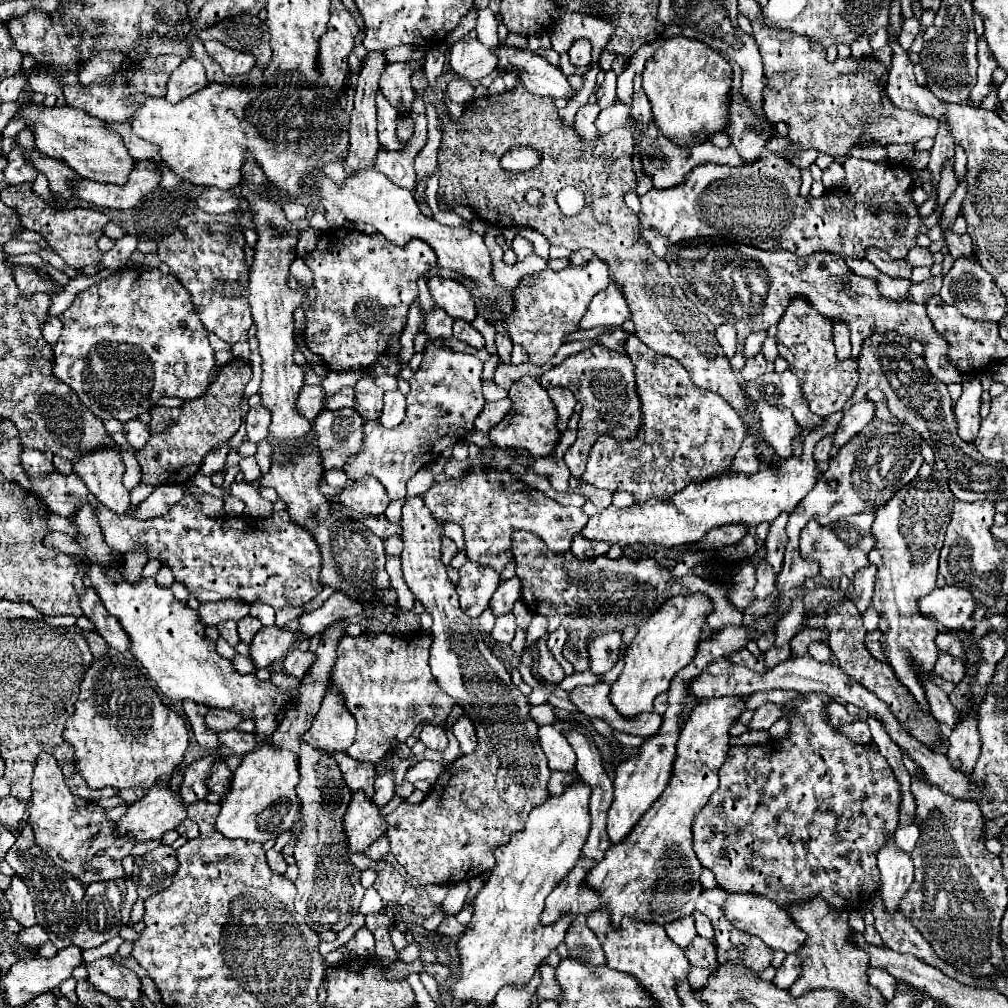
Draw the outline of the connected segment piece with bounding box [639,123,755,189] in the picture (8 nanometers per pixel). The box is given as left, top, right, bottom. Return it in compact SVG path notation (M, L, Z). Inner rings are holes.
M651 123L649 125L649 131L643 135L641 143L639 143L639 151L641 151L641 157L643 157L643 169L645 173L651 173L653 175L653 185L657 189L667 189L667 187L675 187L679 185L685 175L701 165L701 163L721 163L721 165L731 165L731 167L741 167L741 165L753 165L755 161L741 161L741 155L737 153L737 149L733 149L733 145L729 145L727 149L721 149L721 147L715 147L713 143L697 143L693 147L677 147L673 145L667 137L663 137L655 125Z

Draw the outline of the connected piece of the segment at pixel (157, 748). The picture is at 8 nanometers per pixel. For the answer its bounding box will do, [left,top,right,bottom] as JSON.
[63,655,189,803]

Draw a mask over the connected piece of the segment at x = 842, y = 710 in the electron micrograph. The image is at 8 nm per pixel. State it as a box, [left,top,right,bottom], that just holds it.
[827,701,859,727]

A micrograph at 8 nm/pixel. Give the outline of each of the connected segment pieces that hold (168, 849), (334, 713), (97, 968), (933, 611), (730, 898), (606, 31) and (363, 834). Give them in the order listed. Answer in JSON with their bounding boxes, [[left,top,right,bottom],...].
[[133,845,179,899],[303,687,357,751],[87,957,141,1001],[919,585,977,629],[723,891,805,953],[551,13,617,57],[343,793,385,853]]

